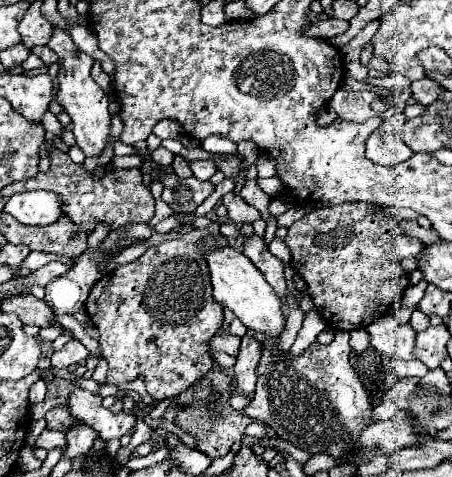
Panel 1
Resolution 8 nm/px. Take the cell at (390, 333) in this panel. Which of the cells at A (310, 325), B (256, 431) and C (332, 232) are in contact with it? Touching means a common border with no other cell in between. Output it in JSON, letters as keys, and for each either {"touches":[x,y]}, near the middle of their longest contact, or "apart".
{"A":"apart","B":"apart","C":{"touches":[375,320]}}

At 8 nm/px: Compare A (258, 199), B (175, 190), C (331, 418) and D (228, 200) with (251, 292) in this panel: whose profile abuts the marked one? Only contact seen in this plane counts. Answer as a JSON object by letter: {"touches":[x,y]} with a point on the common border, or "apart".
{"A":"apart","B":"apart","C":{"touches":[263,334]},"D":"apart"}

